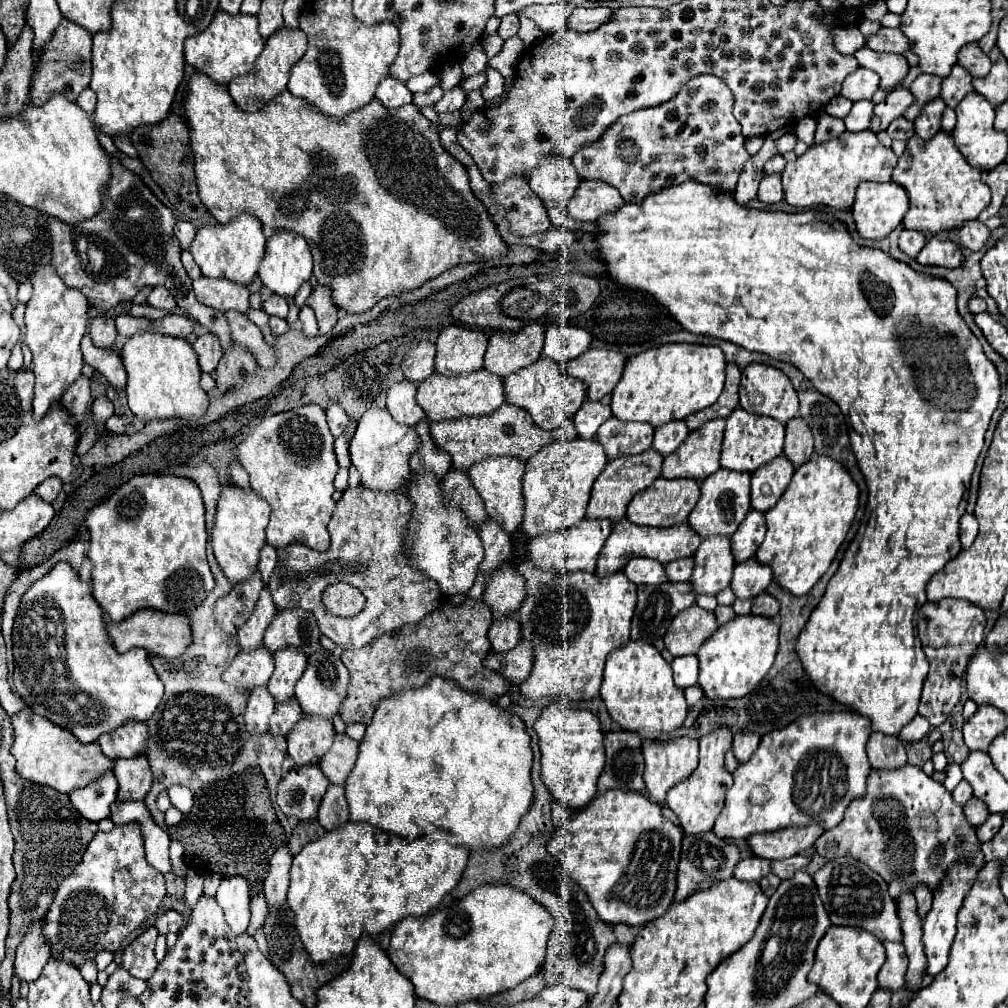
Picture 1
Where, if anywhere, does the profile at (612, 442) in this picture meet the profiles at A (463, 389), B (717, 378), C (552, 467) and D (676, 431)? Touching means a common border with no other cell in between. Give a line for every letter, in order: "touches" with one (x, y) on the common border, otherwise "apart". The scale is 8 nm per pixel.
A: apart
B: touches (633, 421)
C: touches (602, 447)
D: touches (653, 436)

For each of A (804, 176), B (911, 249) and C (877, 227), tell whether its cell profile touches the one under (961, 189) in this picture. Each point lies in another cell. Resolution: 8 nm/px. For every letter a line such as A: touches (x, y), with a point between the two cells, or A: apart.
A: touches (893, 169)
B: touches (917, 230)
C: touches (906, 193)

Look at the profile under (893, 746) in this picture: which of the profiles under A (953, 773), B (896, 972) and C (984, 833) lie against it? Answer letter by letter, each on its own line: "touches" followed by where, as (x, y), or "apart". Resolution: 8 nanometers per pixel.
A: apart
B: apart
C: apart

